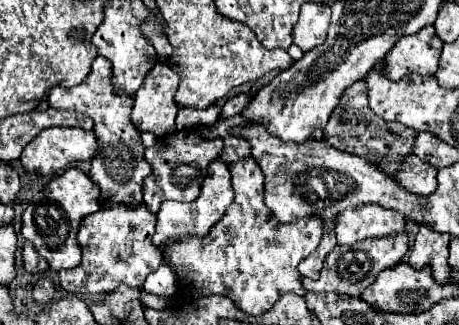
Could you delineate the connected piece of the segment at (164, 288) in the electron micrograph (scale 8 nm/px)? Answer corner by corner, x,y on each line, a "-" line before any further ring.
161,264
161,268
151,272
143,284
145,292
159,294
159,296
171,296
175,288
177,288
177,276
167,264

